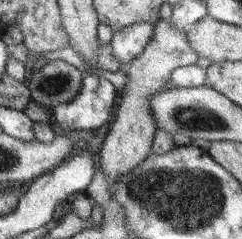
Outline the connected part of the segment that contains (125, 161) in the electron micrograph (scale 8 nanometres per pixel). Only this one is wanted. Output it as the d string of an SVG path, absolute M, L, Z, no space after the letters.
M158 19L154 25L152 36L144 51L134 56L123 69L126 73L126 84L122 87L122 101L116 109L116 119L106 138L100 147L100 169L104 170L109 182L109 192L115 180L130 170L134 170L144 159L152 153L152 142L156 135L156 120L150 110L150 97L154 93L171 89L170 73L176 67L186 67L195 64L200 55L190 46L188 34L184 28L174 28L170 24L170 19Z

